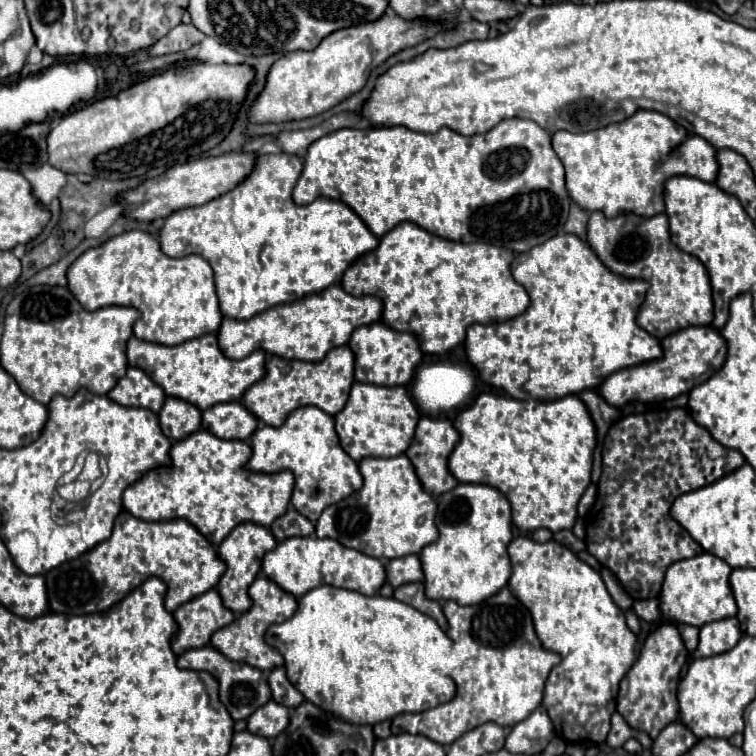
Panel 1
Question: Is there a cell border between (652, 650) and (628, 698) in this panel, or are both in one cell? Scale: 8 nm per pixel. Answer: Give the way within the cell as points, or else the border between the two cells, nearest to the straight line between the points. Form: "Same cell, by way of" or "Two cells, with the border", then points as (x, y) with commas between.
Same cell, by way of (632, 680), (630, 696)

